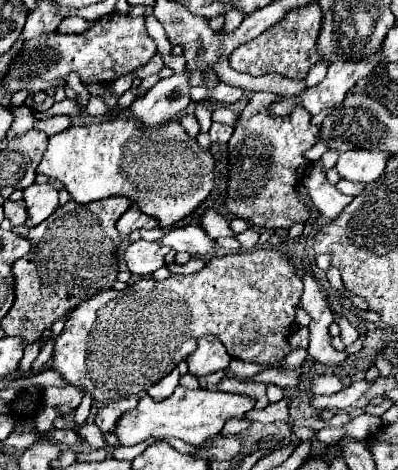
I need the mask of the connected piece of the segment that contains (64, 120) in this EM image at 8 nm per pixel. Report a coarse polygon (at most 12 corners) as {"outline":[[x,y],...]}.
{"outline":[[54,115],[34,123],[34,129],[48,135],[72,127],[68,115]]}

